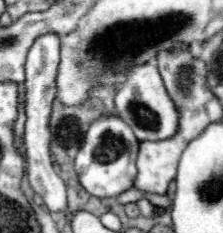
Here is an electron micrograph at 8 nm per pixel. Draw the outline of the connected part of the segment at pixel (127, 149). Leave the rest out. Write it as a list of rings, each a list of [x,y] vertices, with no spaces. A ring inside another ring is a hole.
[[[102,115],[88,127],[84,141],[74,159],[76,173],[80,177],[82,187],[96,197],[118,197],[126,189],[134,185],[136,177],[136,155],[138,155],[138,139],[132,135],[132,129],[114,115]]]

